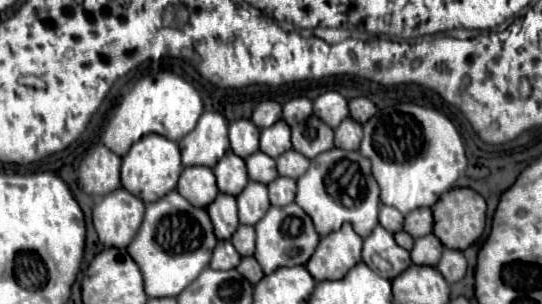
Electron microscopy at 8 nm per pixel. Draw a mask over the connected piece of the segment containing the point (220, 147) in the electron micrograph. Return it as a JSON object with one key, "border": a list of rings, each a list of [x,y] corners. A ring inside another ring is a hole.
{"border":[[[204,112],[200,116],[196,128],[178,142],[178,148],[182,152],[182,166],[208,166],[208,168],[214,168],[214,164],[230,148],[226,118],[220,112]]]}

